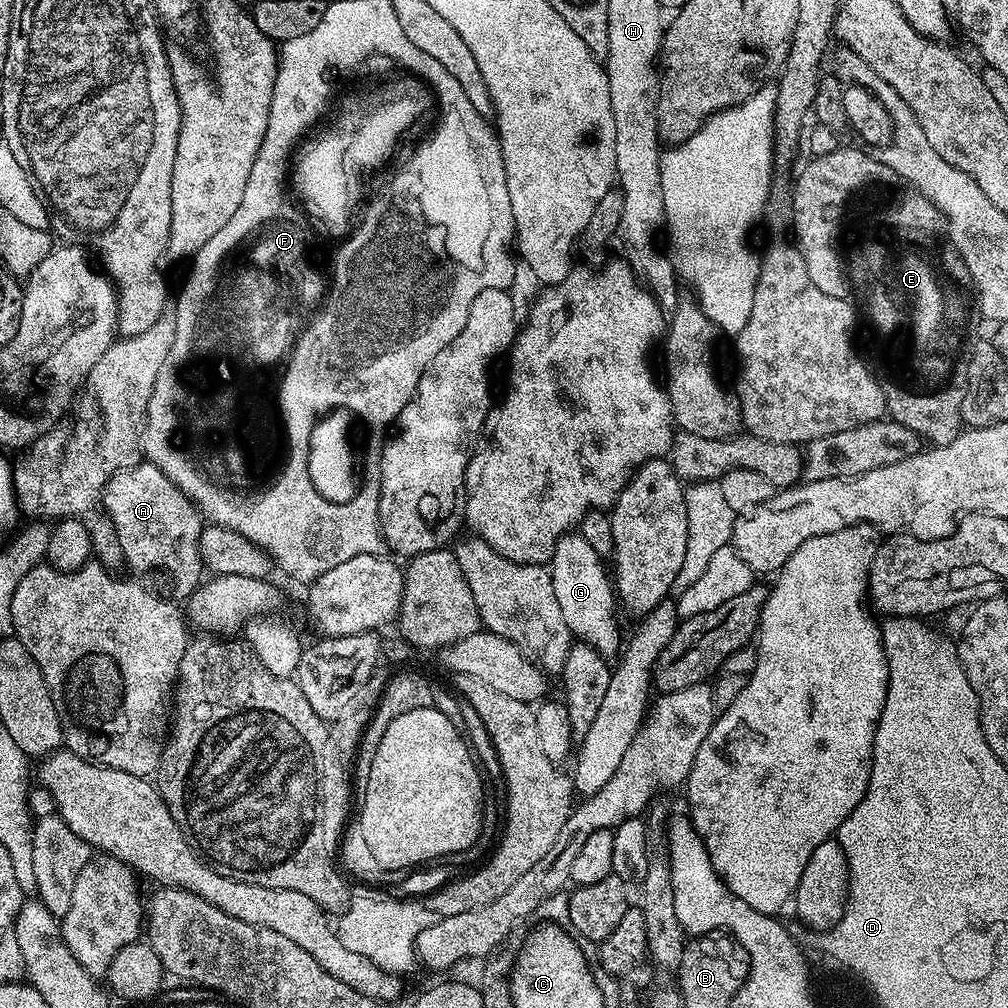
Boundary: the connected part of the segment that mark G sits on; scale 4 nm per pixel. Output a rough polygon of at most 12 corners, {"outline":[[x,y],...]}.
{"outline":[[580,533],[550,561],[573,637],[605,658],[621,651],[615,587]]}

